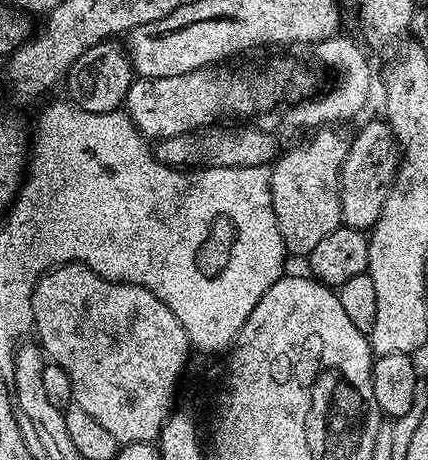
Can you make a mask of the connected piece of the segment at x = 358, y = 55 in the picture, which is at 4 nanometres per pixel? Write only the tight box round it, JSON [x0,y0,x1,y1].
[281,34,371,132]

